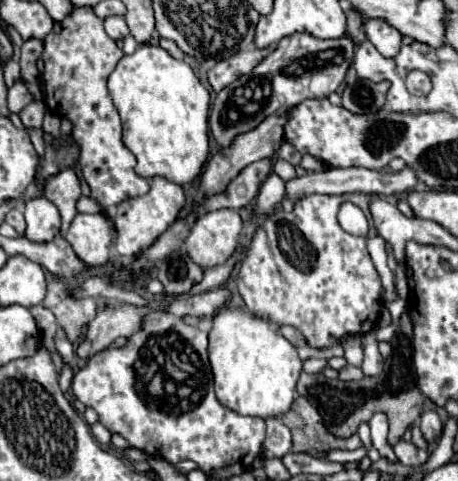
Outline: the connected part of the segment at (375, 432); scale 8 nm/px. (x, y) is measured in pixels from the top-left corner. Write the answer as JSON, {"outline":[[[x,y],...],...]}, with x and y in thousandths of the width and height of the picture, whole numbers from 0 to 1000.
{"outline":[[[819,859],[819,863],[810,867],[810,875],[806,875],[806,888],[810,888],[814,929],[819,929],[836,950],[845,950],[845,954],[854,954],[854,958],[867,958],[854,925],[845,921],[845,896],[849,896],[845,863],[841,863],[841,859]]]}

